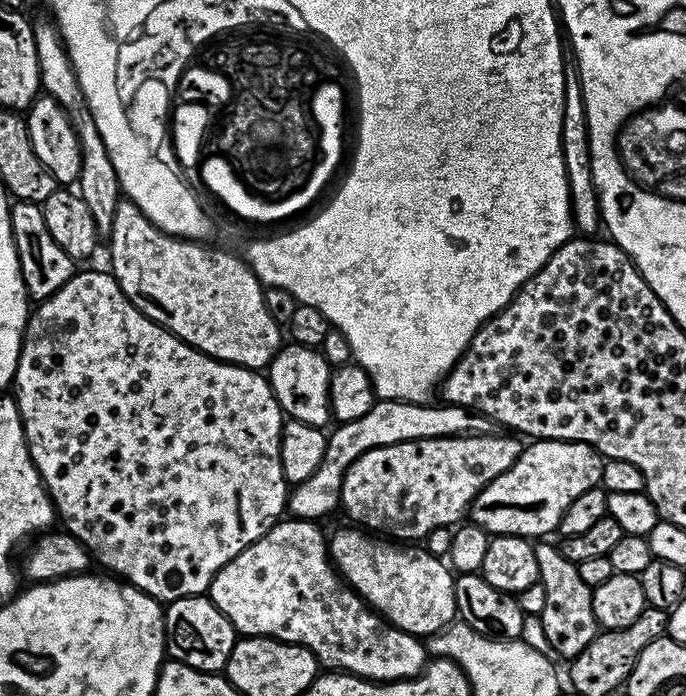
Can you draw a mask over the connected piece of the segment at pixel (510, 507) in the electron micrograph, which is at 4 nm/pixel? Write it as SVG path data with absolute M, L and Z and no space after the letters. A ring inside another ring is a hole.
M536 440L523 449L511 468L504 473L502 479L491 481L487 485L488 492L480 496L481 525L492 530L506 530L509 536L525 538L544 538L547 532L552 532L560 524L560 519L568 512L568 507L579 496L584 496L595 484L599 485L604 479L604 460L596 449L589 444L578 444L567 440ZM504 484L512 488L512 493L504 500Z

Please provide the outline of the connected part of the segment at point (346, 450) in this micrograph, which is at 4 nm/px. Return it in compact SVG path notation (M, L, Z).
M380 398L372 405L372 409L362 418L354 422L346 422L337 427L336 433L328 436L328 449L324 452L324 461L310 478L295 485L291 489L287 511L293 517L319 521L319 516L341 507L340 491L344 475L350 465L364 452L372 448L381 448L383 444L397 444L399 440L436 440L440 436L462 436L468 433L480 434L485 431L485 417L473 414L461 404L441 403L441 408L435 408L428 402L405 402L400 398Z

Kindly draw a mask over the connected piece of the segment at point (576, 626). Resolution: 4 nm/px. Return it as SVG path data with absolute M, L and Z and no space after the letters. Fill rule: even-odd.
M548 542L536 544L536 557L540 571L538 583L546 590L546 606L540 611L539 618L542 622L542 630L546 630L546 638L550 638L550 642L556 645L557 653L561 657L571 658L577 656L596 636L598 631L598 625L592 613L593 589L586 582L582 582L582 574L575 559L572 561L570 557L563 556L554 545L544 543Z

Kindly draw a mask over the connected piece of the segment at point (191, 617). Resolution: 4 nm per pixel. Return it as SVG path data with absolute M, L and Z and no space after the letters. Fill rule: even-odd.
M204 594L167 601L164 608L164 646L167 655L199 672L223 673L228 667L238 633L233 624Z

